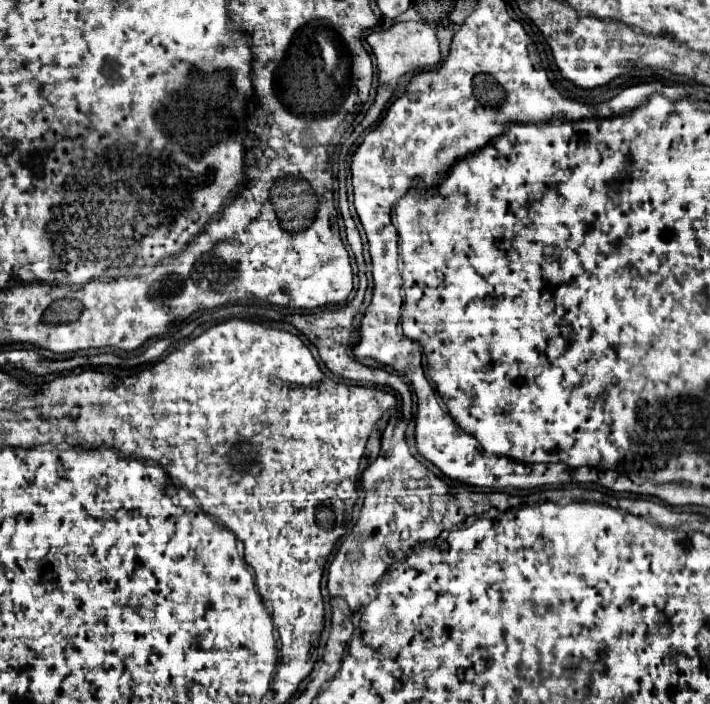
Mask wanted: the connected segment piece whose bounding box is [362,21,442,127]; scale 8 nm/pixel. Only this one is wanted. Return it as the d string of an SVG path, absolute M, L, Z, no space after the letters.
M398 21L398 23L394 23L386 31L374 31L374 33L370 33L366 37L366 41L372 47L374 55L376 55L376 61L378 61L378 95L376 95L372 107L368 109L368 113L366 113L364 121L362 121L362 127L370 127L380 117L380 113L384 111L386 103L390 101L390 97L392 97L392 93L396 89L396 83L398 83L398 79L402 75L406 75L410 71L418 71L422 67L434 67L442 59L436 33L426 23Z

